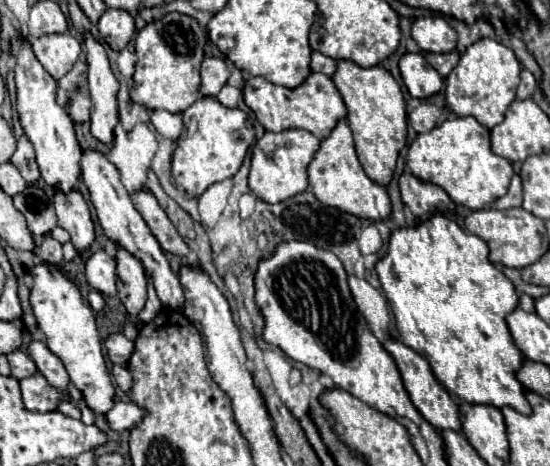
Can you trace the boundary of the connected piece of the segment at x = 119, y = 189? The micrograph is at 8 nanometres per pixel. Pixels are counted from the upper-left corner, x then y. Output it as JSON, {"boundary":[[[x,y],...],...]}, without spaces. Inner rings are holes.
{"boundary":[[[86,150],[84,156],[82,156],[82,178],[84,178],[84,184],[88,186],[90,190],[90,198],[92,198],[92,204],[98,212],[98,220],[106,232],[106,236],[116,242],[118,246],[126,248],[128,252],[132,252],[140,262],[142,266],[146,268],[146,272],[152,274],[152,280],[154,280],[154,288],[158,292],[158,298],[164,306],[170,306],[170,308],[182,308],[184,304],[184,292],[182,292],[182,286],[180,286],[180,280],[178,276],[170,270],[170,264],[158,244],[158,240],[152,236],[152,232],[148,230],[144,218],[138,214],[138,210],[134,208],[132,204],[132,198],[128,194],[128,190],[122,186],[122,180],[120,180],[120,174],[116,170],[116,166],[100,152],[94,152],[94,150]]]}

